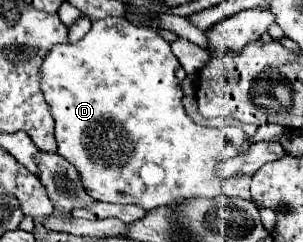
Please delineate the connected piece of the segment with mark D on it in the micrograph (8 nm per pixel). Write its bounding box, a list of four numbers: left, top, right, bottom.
[42,18,224,210]

